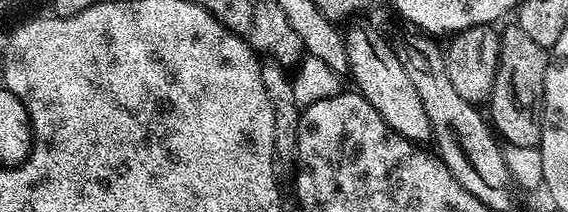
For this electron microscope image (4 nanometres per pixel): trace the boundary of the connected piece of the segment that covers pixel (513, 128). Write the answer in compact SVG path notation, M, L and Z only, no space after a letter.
M510 24L506 31L501 31L498 40L498 67L488 99L488 118L503 143L520 148L541 147L544 76L550 60L547 47L528 40L528 36L524 36L517 24Z

